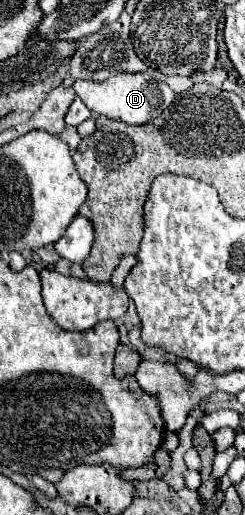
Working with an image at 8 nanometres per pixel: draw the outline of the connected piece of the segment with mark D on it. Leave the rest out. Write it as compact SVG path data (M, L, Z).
M118 73L102 83L78 79L74 83L74 91L90 111L110 119L120 119L130 125L144 125L150 119L156 119L156 115L160 115L176 97L176 93L164 81L156 81L148 73Z

